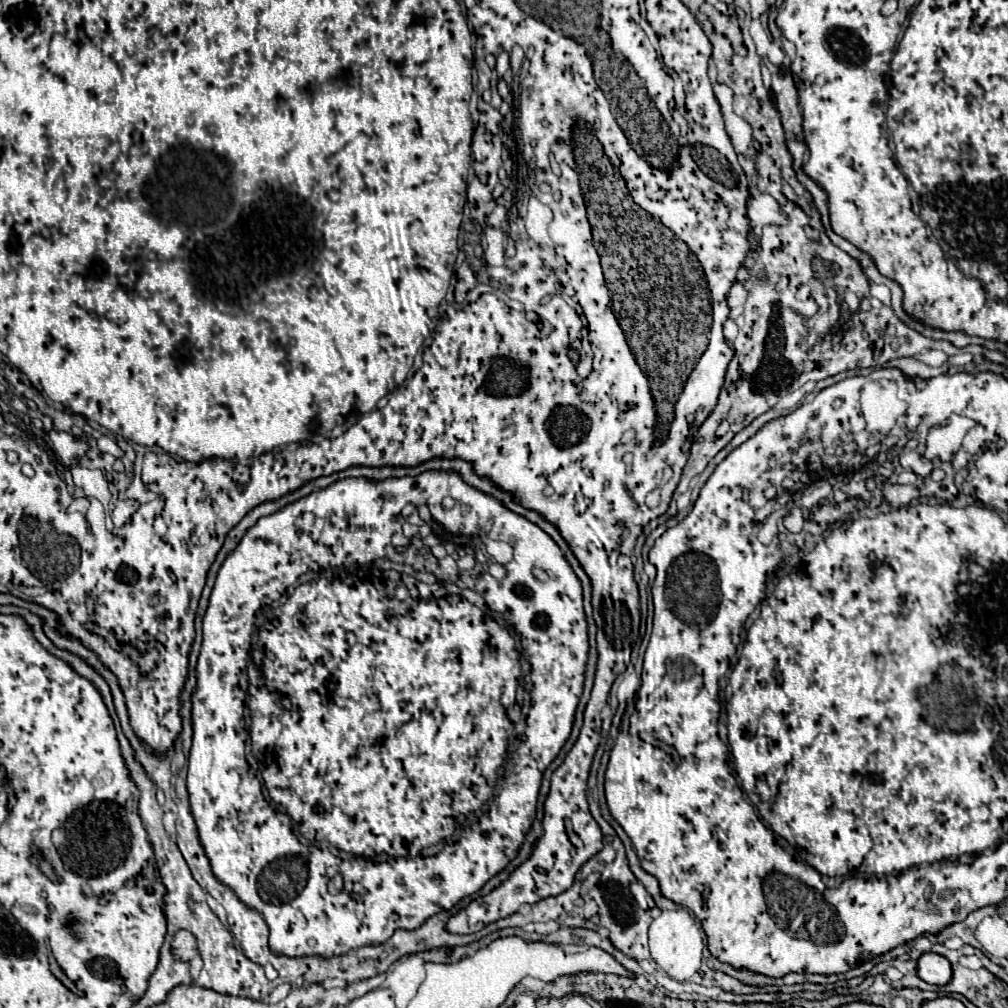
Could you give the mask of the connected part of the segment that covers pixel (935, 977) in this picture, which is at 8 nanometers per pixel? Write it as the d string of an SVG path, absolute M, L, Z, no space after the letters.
M936 953L920 955L918 965L916 965L916 973L920 979L924 979L926 983L932 983L932 985L944 985L952 977L950 961L942 955L936 955Z

